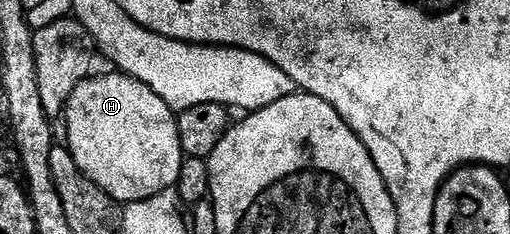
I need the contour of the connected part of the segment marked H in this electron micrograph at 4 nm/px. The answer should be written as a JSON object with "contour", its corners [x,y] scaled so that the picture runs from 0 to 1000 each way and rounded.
{"contour":[[[214,303],[202,329],[178,321],[167,346],[157,355],[157,372],[149,372],[149,389],[141,389],[141,406],[129,444],[129,479],[125,487],[125,521],[129,517],[129,603],[137,654],[149,679],[149,714],[157,714],[157,731],[169,761],[188,799],[196,799],[218,850],[233,868],[253,868],[257,859],[286,855],[298,838],[310,838],[324,808],[339,808],[349,786],[349,752],[353,748],[355,705],[361,684],[361,658],[353,628],[353,568],[349,560],[349,504],[343,470],[329,457],[329,440],[322,440],[322,423],[314,423],[314,406],[306,406],[306,389],[298,389],[298,372],[282,372],[282,355],[275,355],[267,338],[259,338],[247,312],[229,303]]]}

